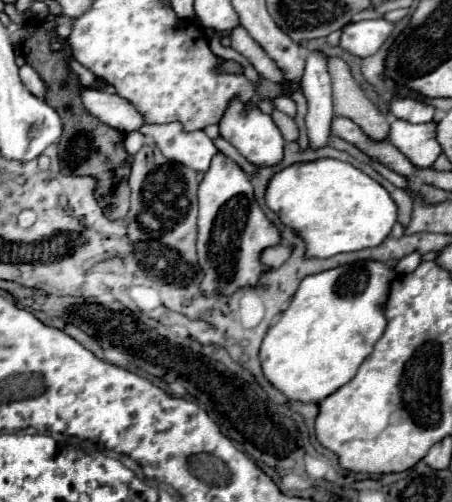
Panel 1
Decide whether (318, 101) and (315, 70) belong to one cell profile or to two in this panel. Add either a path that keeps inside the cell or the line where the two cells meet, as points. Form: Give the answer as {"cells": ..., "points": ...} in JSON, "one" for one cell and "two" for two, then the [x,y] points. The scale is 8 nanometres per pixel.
{"cells":"one","points":[[314,83]]}

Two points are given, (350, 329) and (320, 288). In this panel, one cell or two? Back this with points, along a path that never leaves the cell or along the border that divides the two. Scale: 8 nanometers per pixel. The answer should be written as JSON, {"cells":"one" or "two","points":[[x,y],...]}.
{"cells":"one","points":[[338,305]]}

